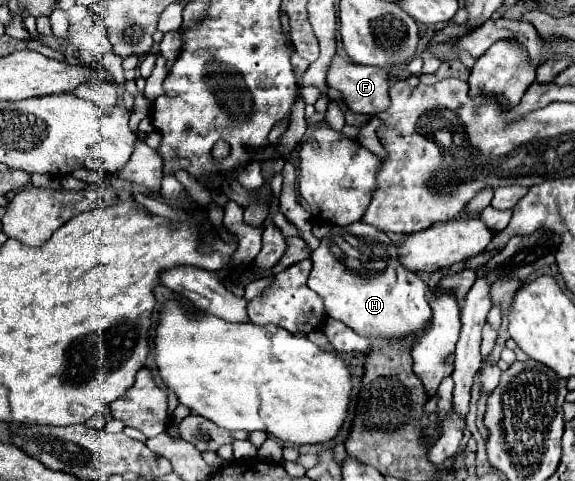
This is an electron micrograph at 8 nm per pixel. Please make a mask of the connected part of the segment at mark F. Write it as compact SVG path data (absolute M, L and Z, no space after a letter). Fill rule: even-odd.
M335 55L327 71L327 85L341 91L355 113L379 113L389 107L389 75L381 67L357 65Z

